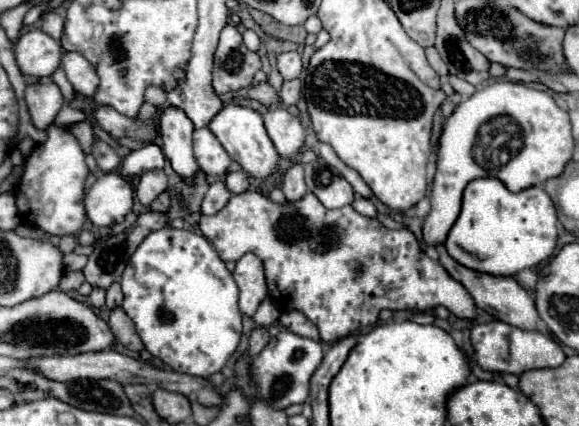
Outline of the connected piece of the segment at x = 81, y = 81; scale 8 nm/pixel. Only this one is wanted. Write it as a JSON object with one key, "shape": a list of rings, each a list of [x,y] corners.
{"shape":[[[77,50],[63,54],[63,70],[67,74],[67,80],[73,84],[73,90],[77,94],[93,96],[99,84],[99,76],[93,70],[93,64]]]}

